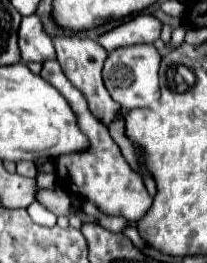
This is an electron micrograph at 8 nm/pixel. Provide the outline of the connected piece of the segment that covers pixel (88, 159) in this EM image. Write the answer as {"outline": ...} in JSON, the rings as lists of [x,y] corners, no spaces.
{"outline":[[[57,60],[43,62],[41,76],[47,82],[51,82],[65,96],[65,100],[69,102],[69,106],[73,108],[73,112],[77,116],[79,128],[83,130],[85,136],[89,136],[89,144],[91,144],[91,148],[87,152],[75,152],[75,156],[57,156],[55,158],[55,182],[57,182],[57,186],[65,188],[67,192],[73,192],[75,196],[79,194],[83,200],[97,204],[105,214],[123,216],[131,222],[137,222],[153,204],[153,198],[145,190],[141,176],[129,168],[129,164],[121,156],[119,146],[109,136],[107,126],[103,122],[95,120],[95,116],[91,116],[91,110],[87,108],[87,98],[67,80],[59,62]]]}

